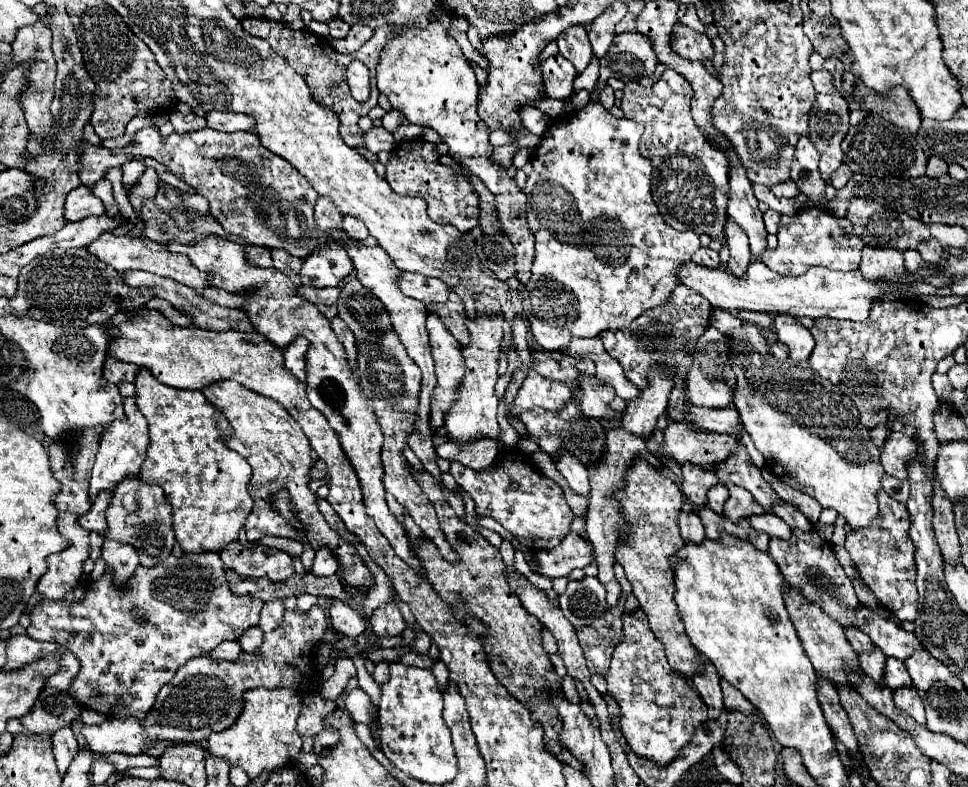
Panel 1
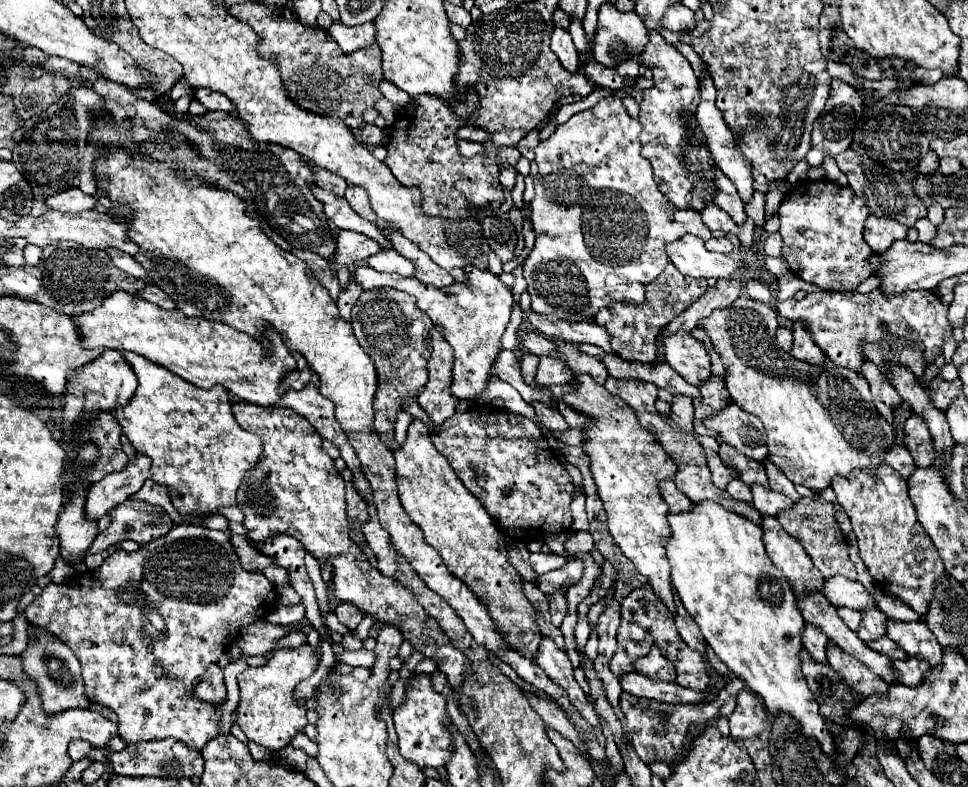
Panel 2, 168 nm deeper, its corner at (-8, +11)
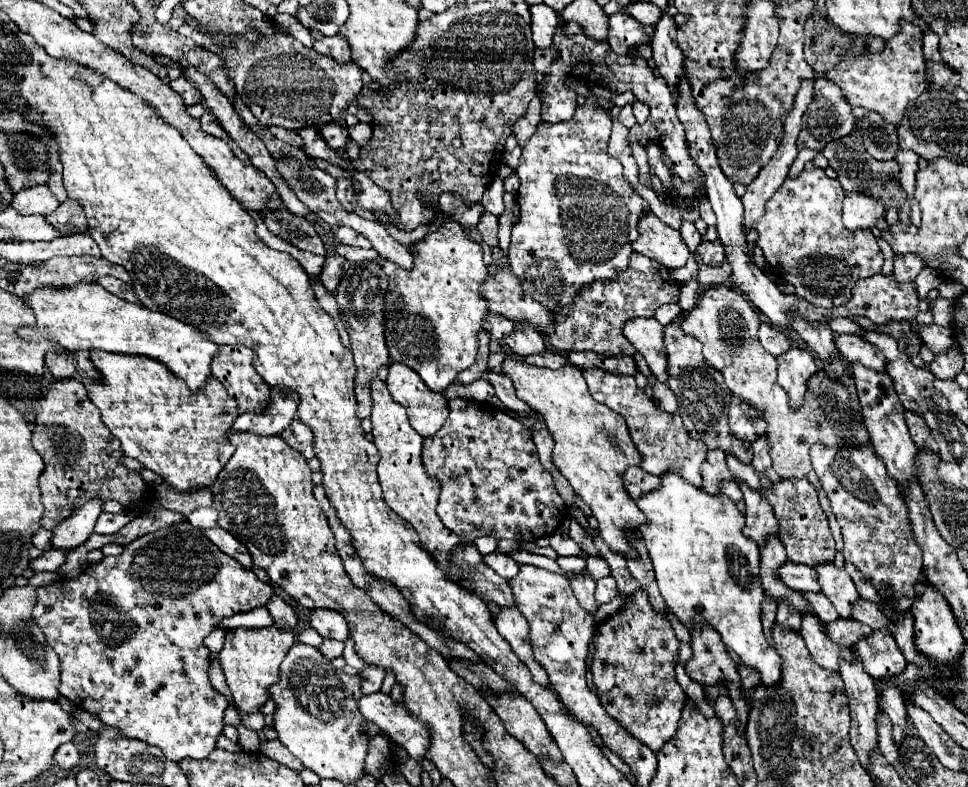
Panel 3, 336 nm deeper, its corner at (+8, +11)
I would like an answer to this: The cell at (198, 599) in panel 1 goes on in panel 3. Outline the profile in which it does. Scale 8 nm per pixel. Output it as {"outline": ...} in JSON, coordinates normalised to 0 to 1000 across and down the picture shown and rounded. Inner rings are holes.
{"outline":[[[180,666],[180,668],[174,668],[169,673],[161,673],[159,679],[151,679],[151,681],[140,684],[138,689],[128,694],[128,701],[124,706],[110,706],[105,714],[89,719],[89,724],[76,737],[62,734],[62,737],[54,740],[52,745],[39,747],[39,767],[35,773],[35,785],[37,785],[37,793],[41,793],[41,798],[48,808],[48,816],[56,823],[56,828],[60,831],[62,844],[64,844],[62,872],[60,872],[62,884],[70,887],[74,895],[83,897],[85,902],[101,910],[105,915],[105,920],[124,925],[128,935],[163,948],[169,956],[169,961],[178,968],[186,968],[190,963],[211,966],[211,961],[215,961],[215,956],[219,956],[219,950],[223,950],[225,935],[229,935],[231,905],[236,900],[236,889],[233,889],[233,884],[223,879],[221,872],[217,869],[217,861],[215,861],[217,828],[209,813],[211,813],[211,808],[215,808],[223,798],[225,788],[242,783],[246,778],[256,778],[256,775],[275,770],[281,757],[283,757],[283,747],[277,740],[271,740],[260,724],[248,719],[244,712],[240,712],[238,706],[227,701],[209,679],[209,673],[205,673],[196,666]]]}

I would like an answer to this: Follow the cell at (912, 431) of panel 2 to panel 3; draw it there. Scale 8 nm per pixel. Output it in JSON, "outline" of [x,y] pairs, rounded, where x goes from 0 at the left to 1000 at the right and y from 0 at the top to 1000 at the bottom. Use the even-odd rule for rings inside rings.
{"outline":[[[936,524],[936,536],[938,536],[940,554],[942,554],[944,564],[946,567],[959,567],[961,572],[967,574],[967,559],[963,557],[963,549],[957,541],[955,531],[950,526],[946,526],[946,524]]]}

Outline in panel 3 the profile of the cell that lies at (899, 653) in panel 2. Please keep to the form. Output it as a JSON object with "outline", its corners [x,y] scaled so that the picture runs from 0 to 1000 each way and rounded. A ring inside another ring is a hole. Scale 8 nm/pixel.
{"outline":[[[864,788],[860,793],[855,793],[855,808],[860,808],[862,816],[868,816],[872,821],[882,821],[888,811],[895,808],[895,801],[888,790],[884,788]]]}

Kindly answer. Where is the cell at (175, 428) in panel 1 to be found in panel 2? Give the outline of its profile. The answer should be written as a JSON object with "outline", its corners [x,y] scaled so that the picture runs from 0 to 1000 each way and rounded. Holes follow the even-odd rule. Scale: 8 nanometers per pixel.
{"outline":[[[128,447],[128,455],[143,478],[143,493],[130,516],[122,516],[118,521],[118,529],[126,541],[126,549],[138,564],[138,569],[157,582],[155,607],[161,615],[169,615],[174,620],[180,645],[190,658],[219,656],[225,653],[227,645],[246,643],[244,625],[254,600],[269,587],[271,559],[262,549],[248,544],[240,526],[233,493],[231,490],[221,490],[217,496],[202,493],[200,488],[194,488],[192,483],[174,473],[171,468],[165,468],[155,457],[140,452],[138,447]]]}

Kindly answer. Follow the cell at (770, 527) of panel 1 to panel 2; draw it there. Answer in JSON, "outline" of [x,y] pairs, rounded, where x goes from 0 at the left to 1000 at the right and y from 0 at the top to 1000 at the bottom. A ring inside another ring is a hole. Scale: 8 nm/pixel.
{"outline":[[[777,618],[777,628],[779,628],[779,645],[785,653],[793,653],[793,656],[802,656],[814,645],[818,645],[818,635],[814,635],[812,630],[808,630],[806,625],[798,625],[789,618]]]}

